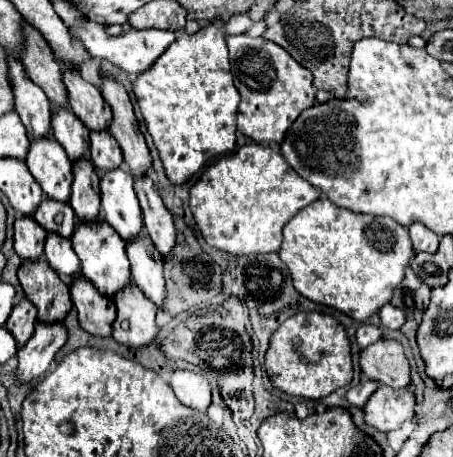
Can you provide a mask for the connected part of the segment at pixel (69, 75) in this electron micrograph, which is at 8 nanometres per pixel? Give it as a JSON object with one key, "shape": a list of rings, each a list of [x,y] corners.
{"shape":[[[67,68],[63,82],[69,92],[69,106],[83,120],[83,124],[89,130],[105,130],[111,122],[111,108],[103,100],[99,88],[83,80],[79,68]]]}

